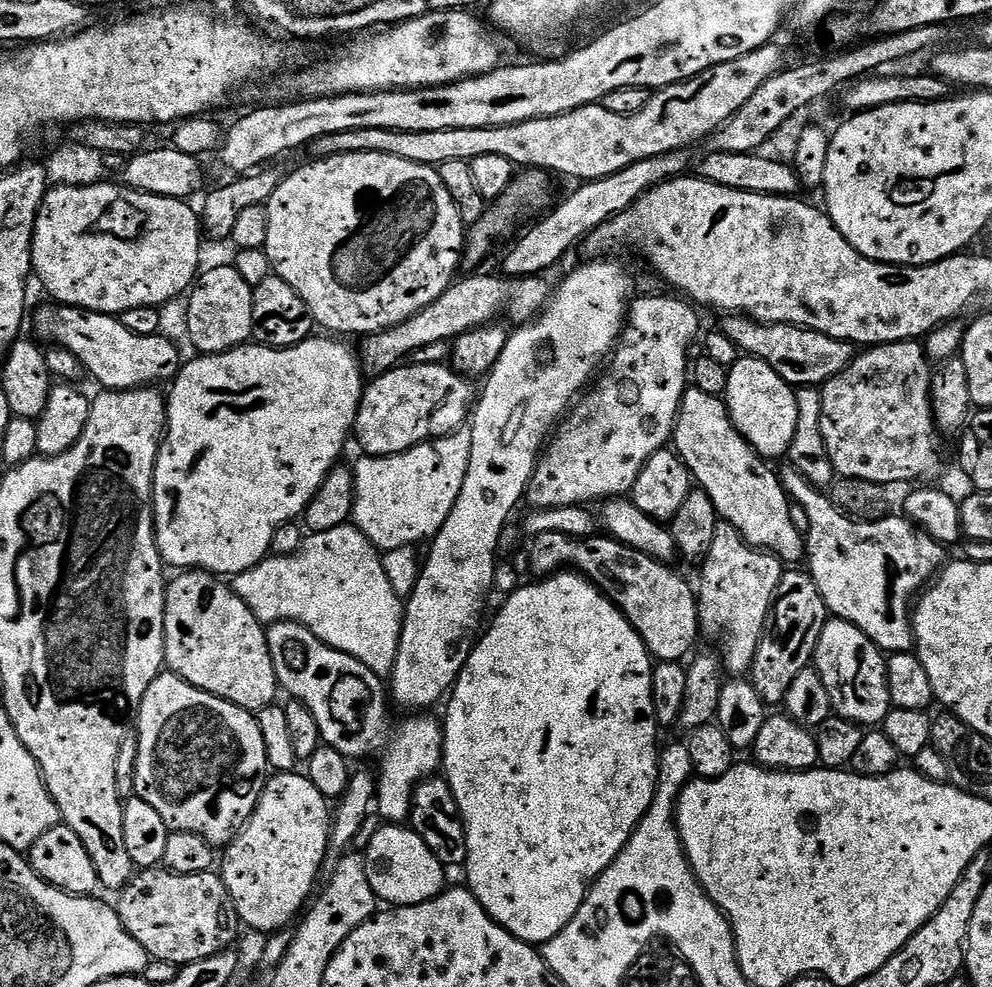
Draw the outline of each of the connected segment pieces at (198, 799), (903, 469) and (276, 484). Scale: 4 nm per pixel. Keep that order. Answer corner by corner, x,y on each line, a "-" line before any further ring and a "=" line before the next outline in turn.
162,674
150,686
150,690
146,690
138,719
135,795
150,802
150,806
162,814
162,822
166,822
172,832
198,834
213,846
231,844
254,814
256,807
246,794
261,787
262,779
258,774
268,766
266,744
256,716
214,694
190,686
180,676
=
899,340
893,344
877,344
861,351
861,354
853,355
851,362
844,367
834,378
830,378
819,389
821,394
821,432
825,439
826,450
833,470
837,477
846,480
865,480
875,484
891,486
891,484
904,484
907,480
920,480
916,482
928,482
931,476
940,472
940,440
936,419
932,413
932,373
933,365
928,359
928,354
923,343
916,340
=
309,338
303,340
300,344
294,345
293,348
270,348
255,342
249,342
238,348
231,348
228,352
217,352
215,354
200,354
192,360
183,365
180,371
176,373
174,379
171,381
172,393
167,393
166,396
166,431
163,441
160,446
160,453
156,456
156,473
152,476
152,519
156,529
156,545
160,551
160,559
164,561
165,565
172,570
203,570
211,572
221,578
235,578
242,575
246,570
250,570
259,564
261,560
265,559
272,552
272,543
274,542
274,534
283,526
283,524
293,523
297,518
303,517
304,512
308,509
308,504
314,498
314,494
318,494
318,490
322,486
324,479
329,476
333,468
341,463
340,455
344,452
344,443
350,440
356,427
356,415
360,409
360,400
364,397
364,389
366,387
365,373
362,371
362,360
355,352
352,353
350,349
344,344
339,344
339,339
328,338
332,340
316,340
317,338

